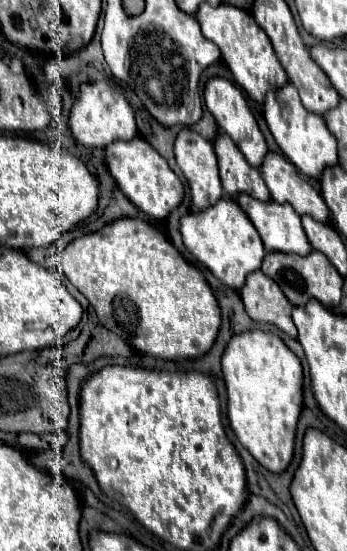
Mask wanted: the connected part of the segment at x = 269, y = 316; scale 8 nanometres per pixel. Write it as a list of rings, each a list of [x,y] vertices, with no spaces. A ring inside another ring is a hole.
[[[260,270],[246,276],[246,284],[242,286],[240,296],[252,320],[270,322],[296,338],[296,326],[290,318],[294,306],[286,300],[278,284],[274,284],[268,276],[264,276]]]

